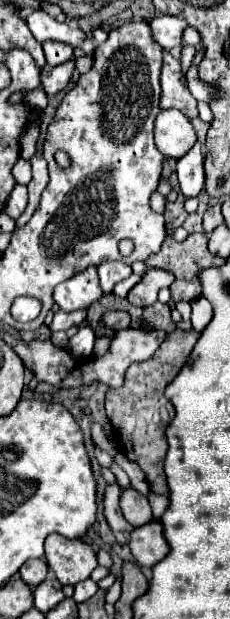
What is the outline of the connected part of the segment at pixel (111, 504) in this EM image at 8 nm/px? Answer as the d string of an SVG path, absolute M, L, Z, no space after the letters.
M108 485L104 491L104 515L112 531L132 531L132 525L122 517L122 511L118 507L118 495L120 495L120 485Z

